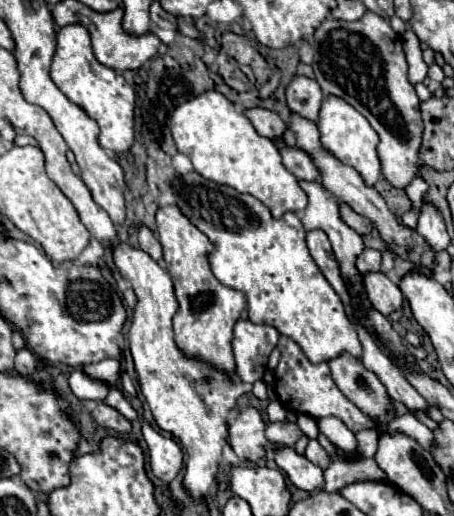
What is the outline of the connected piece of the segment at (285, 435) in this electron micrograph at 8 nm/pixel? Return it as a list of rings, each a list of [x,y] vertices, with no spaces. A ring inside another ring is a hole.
[[[268,421],[266,423],[266,437],[268,441],[272,443],[278,443],[278,445],[294,445],[304,433],[298,429],[296,423],[290,423],[290,421],[280,421],[280,423],[272,423]]]

